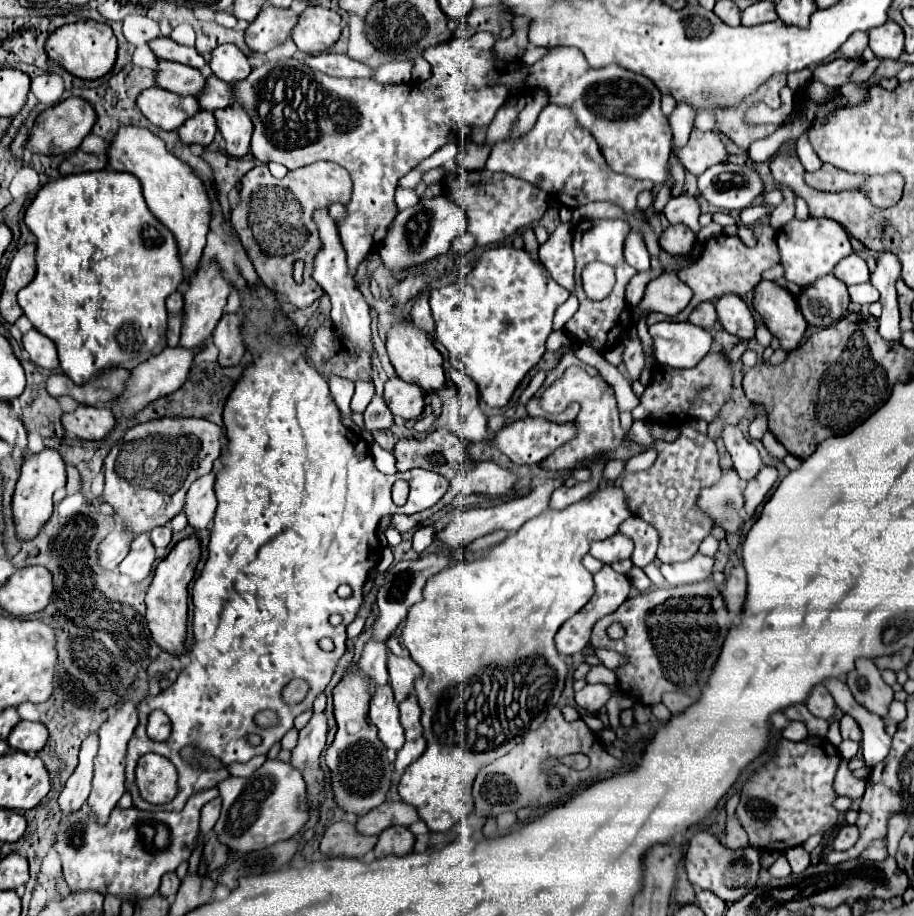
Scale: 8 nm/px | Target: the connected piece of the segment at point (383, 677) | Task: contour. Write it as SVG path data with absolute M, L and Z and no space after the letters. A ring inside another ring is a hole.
M367 641L361 657L357 659L357 667L371 683L371 689L387 683L387 669L385 669L385 657L389 655L389 649L385 641Z

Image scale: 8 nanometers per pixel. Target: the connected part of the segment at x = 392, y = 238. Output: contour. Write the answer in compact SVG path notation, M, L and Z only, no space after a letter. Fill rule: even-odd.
M443 195L433 197L427 201L419 201L417 207L409 207L393 219L385 235L385 241L381 243L379 255L383 259L383 265L387 265L389 271L393 273L405 271L409 267L417 267L439 255L445 255L451 247L451 241L465 231L467 231L465 213L457 209L457 205L447 201Z

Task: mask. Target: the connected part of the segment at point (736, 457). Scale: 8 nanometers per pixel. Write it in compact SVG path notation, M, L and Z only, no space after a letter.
M727 427L723 431L723 441L727 451L731 453L733 467L737 469L741 479L753 479L753 475L759 473L761 469L761 455L757 447L745 439L745 435L737 427Z

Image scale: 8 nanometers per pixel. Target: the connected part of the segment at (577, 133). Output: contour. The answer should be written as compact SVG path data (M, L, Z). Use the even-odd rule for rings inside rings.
M547 105L527 135L515 139L513 143L503 141L495 145L485 167L525 179L553 195L569 209L587 205L591 201L609 201L619 205L627 215L637 215L641 221L647 221L645 211L637 207L637 195L645 189L651 189L653 183L615 173L601 155L593 135L573 121L573 113L569 113L569 109Z

